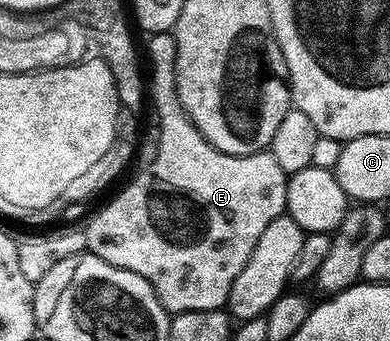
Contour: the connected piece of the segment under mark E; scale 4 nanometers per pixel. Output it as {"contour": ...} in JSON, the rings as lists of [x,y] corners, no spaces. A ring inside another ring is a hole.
{"contour":[[[173,32],[149,34],[148,41],[150,41],[151,69],[151,73],[150,69],[148,73],[148,97],[149,100],[150,97],[154,100],[154,109],[158,112],[156,124],[160,131],[160,143],[156,151],[156,159],[152,159],[150,165],[139,168],[137,170],[139,173],[114,198],[90,222],[85,222],[86,247],[89,252],[95,253],[100,259],[104,259],[104,263],[112,263],[112,267],[132,271],[143,277],[152,287],[152,291],[158,296],[167,313],[171,315],[184,311],[221,309],[228,299],[228,291],[232,291],[232,283],[236,283],[236,275],[240,275],[240,271],[244,271],[244,263],[248,263],[248,259],[256,247],[256,241],[260,239],[260,235],[264,235],[264,227],[268,227],[268,223],[272,223],[272,219],[286,213],[288,174],[282,170],[280,163],[276,163],[276,159],[268,151],[241,157],[240,155],[228,155],[224,151],[212,147],[212,143],[208,143],[208,139],[204,139],[204,135],[200,135],[198,128],[191,123],[190,117],[184,111],[176,93],[176,75],[174,74],[176,71],[176,43],[174,42]]]}

